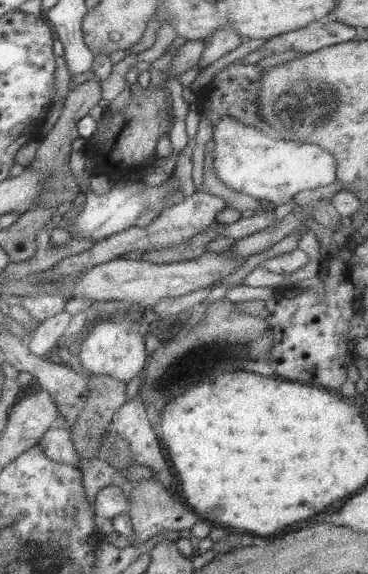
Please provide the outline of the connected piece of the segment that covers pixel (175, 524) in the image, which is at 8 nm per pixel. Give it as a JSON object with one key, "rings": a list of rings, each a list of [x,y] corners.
{"rings":[[[156,478],[142,479],[129,483],[129,488],[125,490],[127,501],[129,502],[128,513],[130,515],[132,532],[134,539],[130,541],[130,546],[138,546],[142,542],[146,542],[148,538],[167,531],[181,531],[183,529],[191,529],[192,525],[200,520],[200,516],[191,509],[186,509],[184,505],[176,501],[175,498],[167,491],[162,483]]]}

